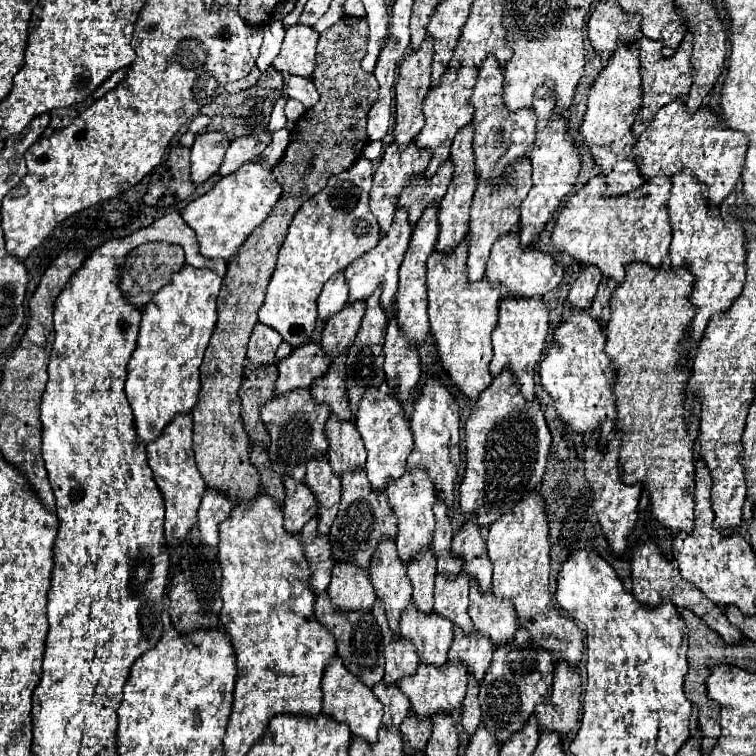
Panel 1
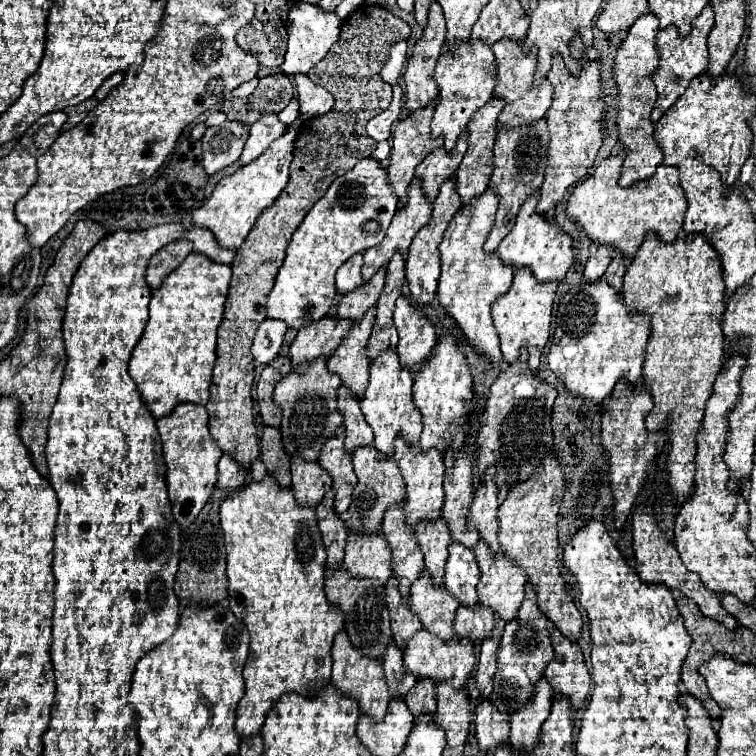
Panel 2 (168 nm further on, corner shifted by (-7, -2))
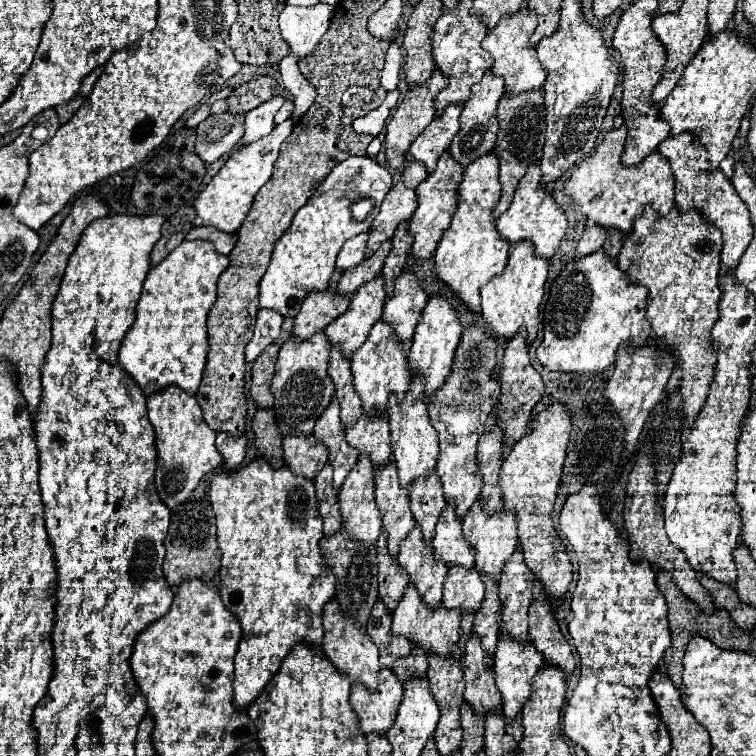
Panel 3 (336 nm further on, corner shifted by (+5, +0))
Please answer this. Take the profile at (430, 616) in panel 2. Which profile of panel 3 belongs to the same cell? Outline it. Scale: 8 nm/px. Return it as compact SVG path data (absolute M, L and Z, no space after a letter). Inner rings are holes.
M418 526L402 540L398 552L398 564L408 574L410 582L416 586L422 602L436 610L442 600L442 586L448 574L448 568L434 560L432 546L424 544L422 532Z

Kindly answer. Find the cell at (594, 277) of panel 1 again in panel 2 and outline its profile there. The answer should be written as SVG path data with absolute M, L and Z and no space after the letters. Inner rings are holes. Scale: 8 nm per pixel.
M594 246L592 254L590 254L588 262L586 262L584 282L594 282L594 280L602 278L602 274L608 268L612 256L614 256L614 248L612 246Z

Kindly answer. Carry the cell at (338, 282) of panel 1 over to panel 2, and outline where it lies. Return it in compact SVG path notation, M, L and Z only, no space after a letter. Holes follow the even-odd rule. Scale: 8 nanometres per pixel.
M362 252L360 254L354 254L350 260L346 260L338 272L336 272L336 288L340 294L346 294L354 288L358 288L364 280L360 276L360 268L362 268L364 260L362 260Z

